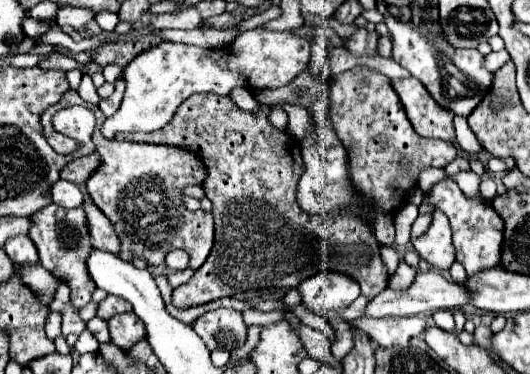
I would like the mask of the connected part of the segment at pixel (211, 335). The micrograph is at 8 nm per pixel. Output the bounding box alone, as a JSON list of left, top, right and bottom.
[192,308,248,350]

